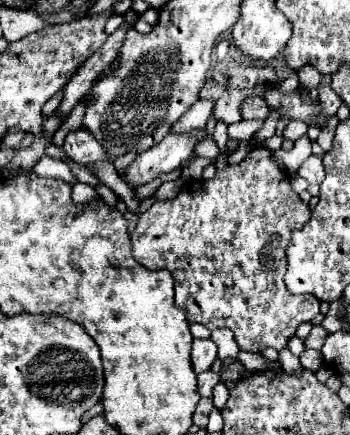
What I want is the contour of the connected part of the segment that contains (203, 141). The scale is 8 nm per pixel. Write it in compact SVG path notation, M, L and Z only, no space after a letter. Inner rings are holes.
M206 134L206 136L200 136L200 140L194 148L194 154L206 156L206 158L216 158L220 154L220 150L218 150L218 144L214 142L214 138L210 134Z

